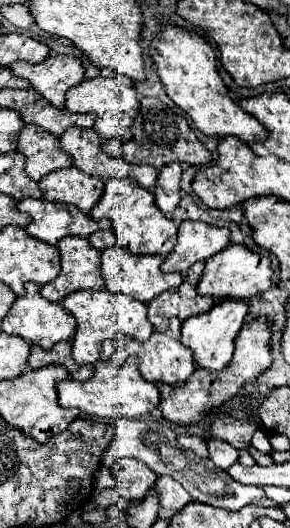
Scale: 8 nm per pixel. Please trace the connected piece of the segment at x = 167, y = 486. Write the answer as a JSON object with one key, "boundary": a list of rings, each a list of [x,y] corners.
{"boundary":[[[159,476],[155,486],[159,492],[159,504],[171,512],[179,512],[185,504],[189,504],[193,500],[189,496],[189,492],[171,476]]]}

